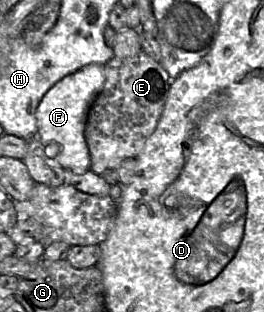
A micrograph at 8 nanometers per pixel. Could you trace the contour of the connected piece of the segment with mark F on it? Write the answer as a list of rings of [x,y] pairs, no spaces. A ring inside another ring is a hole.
[[[89,64],[58,81],[42,98],[37,111],[37,134],[46,154],[56,159],[64,169],[84,174],[91,167],[85,128],[89,111],[105,83],[105,67]]]

